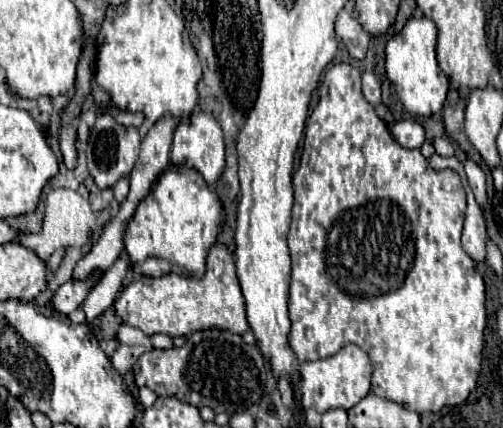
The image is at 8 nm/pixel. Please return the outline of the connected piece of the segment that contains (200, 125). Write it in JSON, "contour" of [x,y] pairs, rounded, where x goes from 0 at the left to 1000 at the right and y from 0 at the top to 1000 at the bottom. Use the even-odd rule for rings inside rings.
{"contour":[[[388,259],[380,273],[380,292],[372,292],[372,287],[352,292],[348,315],[344,315],[340,381],[384,390],[388,400],[396,400],[404,409],[404,418],[419,437],[427,437],[431,423],[439,418],[439,404],[447,400],[447,329],[443,329],[443,301],[439,301],[435,283],[408,259]]]}

